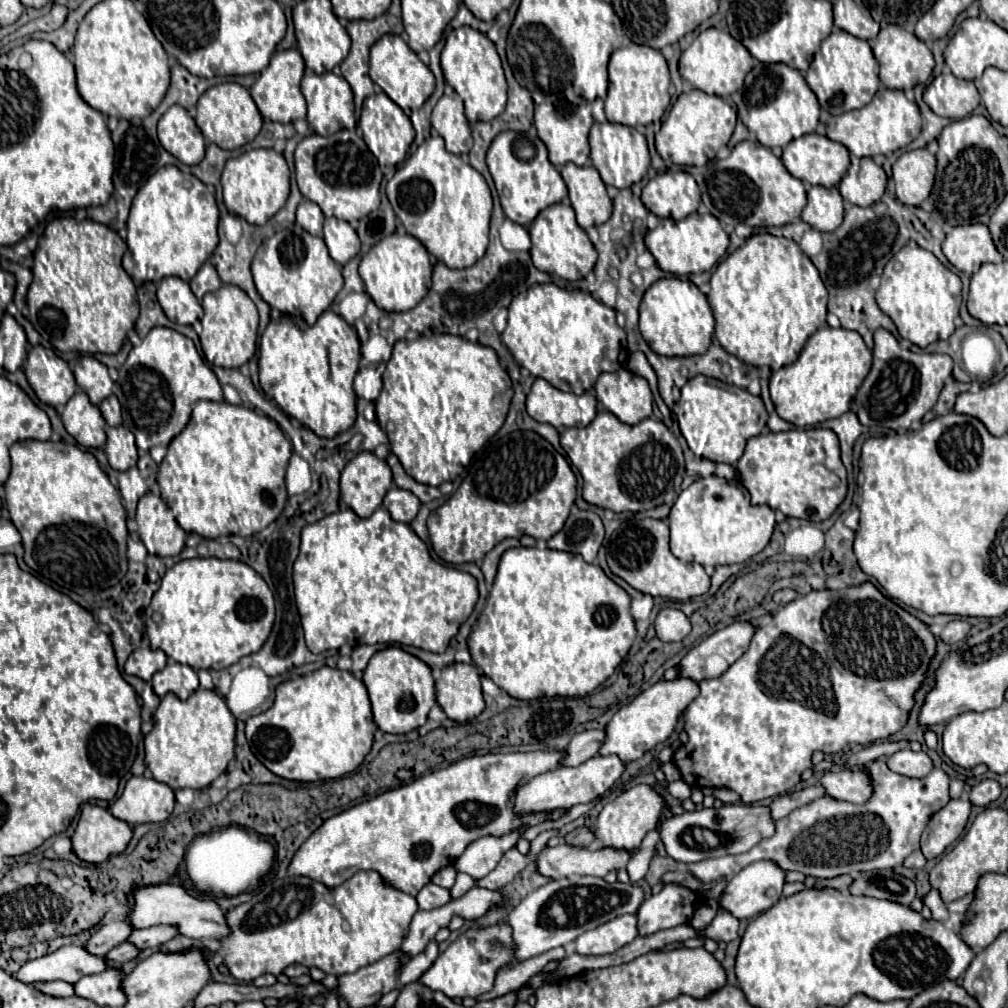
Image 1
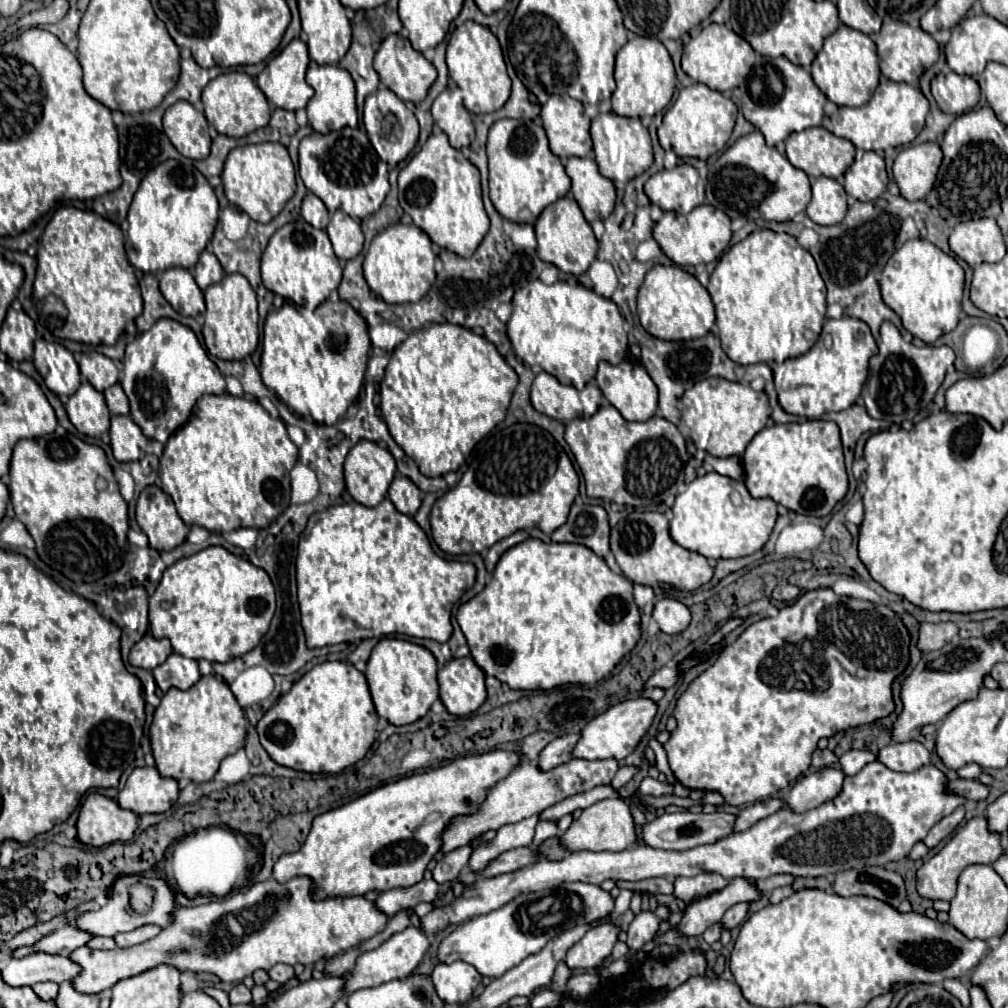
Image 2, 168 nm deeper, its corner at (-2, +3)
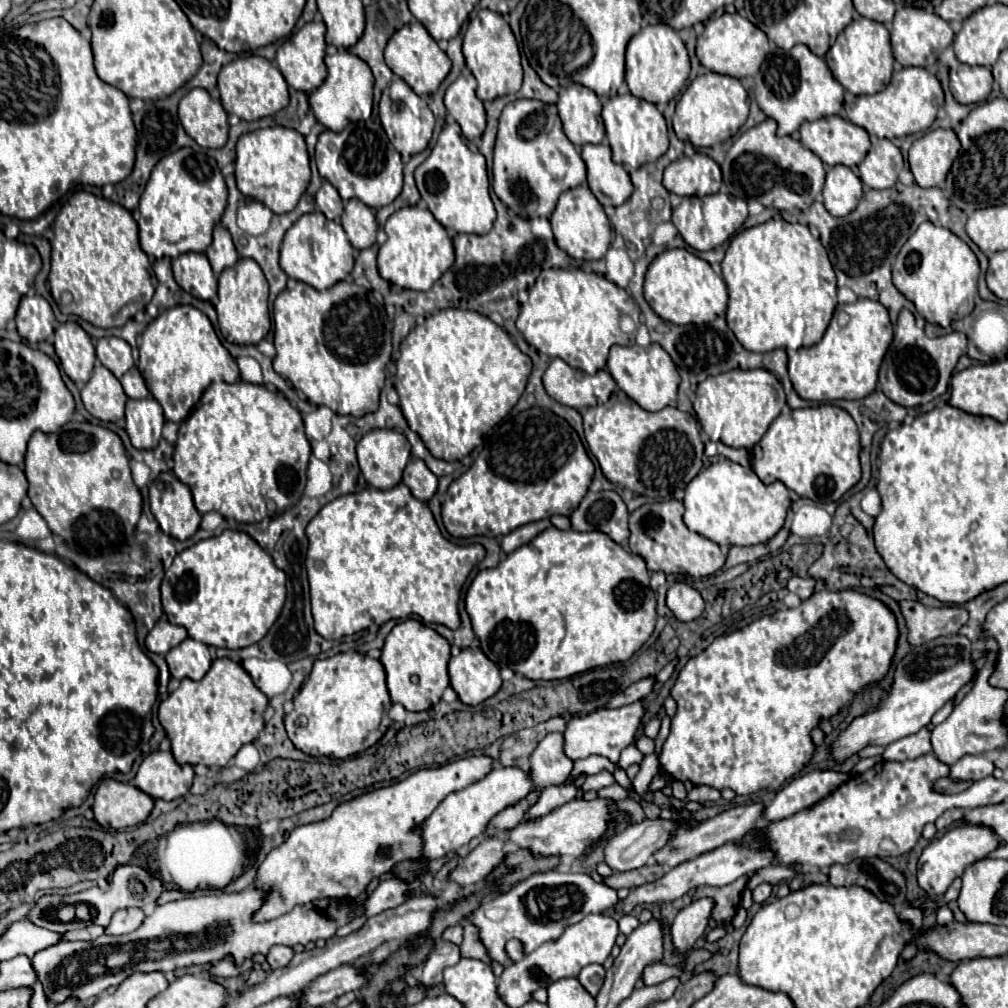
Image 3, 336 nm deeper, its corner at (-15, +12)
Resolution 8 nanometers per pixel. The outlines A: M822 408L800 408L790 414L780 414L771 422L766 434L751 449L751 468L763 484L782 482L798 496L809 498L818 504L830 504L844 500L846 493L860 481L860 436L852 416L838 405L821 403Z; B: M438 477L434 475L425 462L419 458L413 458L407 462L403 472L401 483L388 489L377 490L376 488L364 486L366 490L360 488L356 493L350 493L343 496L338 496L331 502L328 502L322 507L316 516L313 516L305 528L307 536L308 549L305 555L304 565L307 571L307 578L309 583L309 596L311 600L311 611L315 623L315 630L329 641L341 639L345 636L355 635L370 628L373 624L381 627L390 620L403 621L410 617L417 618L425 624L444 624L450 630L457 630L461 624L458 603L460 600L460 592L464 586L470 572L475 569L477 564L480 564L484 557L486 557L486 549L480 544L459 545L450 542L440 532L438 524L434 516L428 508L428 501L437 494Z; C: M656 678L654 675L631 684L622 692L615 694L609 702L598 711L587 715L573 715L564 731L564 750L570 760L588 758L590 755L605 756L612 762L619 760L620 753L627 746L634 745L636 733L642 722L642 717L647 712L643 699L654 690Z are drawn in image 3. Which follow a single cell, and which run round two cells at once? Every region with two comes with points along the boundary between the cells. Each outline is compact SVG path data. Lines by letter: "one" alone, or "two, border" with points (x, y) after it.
A: one
B: two, border (401, 483), (417, 499), (427, 503)
C: two, border (642, 701), (637, 699), (632, 703), (616, 707), (604, 706)

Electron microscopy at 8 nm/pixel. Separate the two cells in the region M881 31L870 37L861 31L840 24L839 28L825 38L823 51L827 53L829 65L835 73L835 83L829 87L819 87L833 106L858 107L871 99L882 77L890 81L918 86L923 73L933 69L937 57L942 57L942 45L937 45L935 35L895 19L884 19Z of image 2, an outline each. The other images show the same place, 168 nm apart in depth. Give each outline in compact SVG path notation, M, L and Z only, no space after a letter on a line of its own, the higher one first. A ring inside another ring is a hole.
M884 19L881 31L872 36L875 42L878 56L880 59L880 68L882 77L890 81L898 81L908 83L911 86L918 86L918 82L923 73L929 69L933 69L933 63L937 61L937 57L942 57L942 45L937 45L935 35L926 33L924 29L915 27L895 19Z
M840 24L839 28L825 38L823 51L827 53L829 65L835 73L835 83L829 87L819 87L826 95L828 103L835 103L833 106L858 107L871 99L873 92L882 78L880 59L875 42L870 35L851 29L847 25Z

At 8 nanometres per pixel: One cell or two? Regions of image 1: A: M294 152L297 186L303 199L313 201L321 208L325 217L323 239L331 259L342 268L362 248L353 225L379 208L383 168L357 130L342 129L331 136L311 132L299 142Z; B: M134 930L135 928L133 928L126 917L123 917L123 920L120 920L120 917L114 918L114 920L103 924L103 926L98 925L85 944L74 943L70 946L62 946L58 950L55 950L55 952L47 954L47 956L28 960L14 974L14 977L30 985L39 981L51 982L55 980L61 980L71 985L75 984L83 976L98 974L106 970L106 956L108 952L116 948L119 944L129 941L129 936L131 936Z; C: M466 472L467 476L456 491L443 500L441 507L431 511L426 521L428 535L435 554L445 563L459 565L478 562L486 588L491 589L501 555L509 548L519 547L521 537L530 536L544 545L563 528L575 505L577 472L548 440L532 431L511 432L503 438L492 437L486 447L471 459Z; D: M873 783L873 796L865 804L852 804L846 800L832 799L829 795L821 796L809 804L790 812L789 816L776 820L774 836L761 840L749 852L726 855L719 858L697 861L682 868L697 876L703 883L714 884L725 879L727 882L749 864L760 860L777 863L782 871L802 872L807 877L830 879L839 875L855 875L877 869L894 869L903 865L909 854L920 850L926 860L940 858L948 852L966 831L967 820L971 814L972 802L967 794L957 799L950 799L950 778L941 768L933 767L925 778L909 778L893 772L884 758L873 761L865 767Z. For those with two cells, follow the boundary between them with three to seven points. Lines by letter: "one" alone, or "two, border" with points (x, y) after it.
A: two, border (325, 218), (334, 216), (353, 224)
B: two, border (84, 944), (84, 947), (91, 954), (103, 955), (105, 957)
C: two, border (519, 539), (516, 537), (502, 539), (478, 562)
D: two, border (949, 798), (926, 822), (922, 829), (919, 836), (920, 849)

